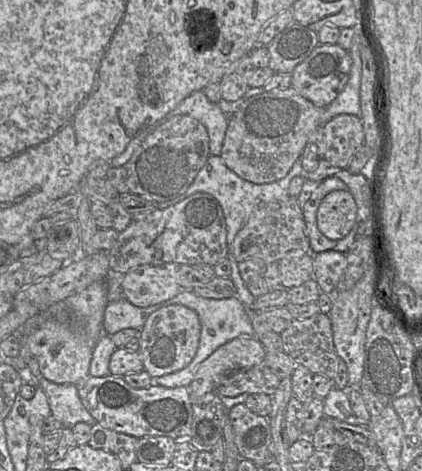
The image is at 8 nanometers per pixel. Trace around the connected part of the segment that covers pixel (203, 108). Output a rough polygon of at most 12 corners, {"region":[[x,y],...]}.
{"region":[[203,91],[166,116],[187,115],[207,129],[210,155],[220,156],[228,127],[224,104]]}

